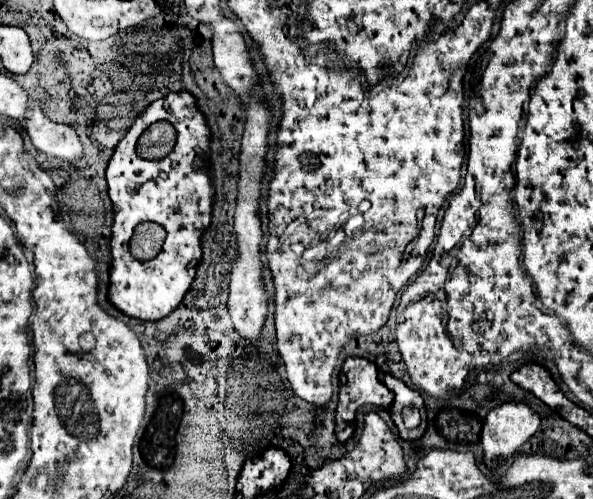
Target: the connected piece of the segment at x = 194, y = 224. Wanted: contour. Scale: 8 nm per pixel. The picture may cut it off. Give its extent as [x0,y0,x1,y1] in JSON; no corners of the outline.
[106,92,214,322]

